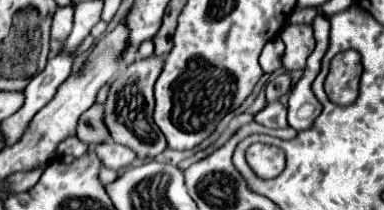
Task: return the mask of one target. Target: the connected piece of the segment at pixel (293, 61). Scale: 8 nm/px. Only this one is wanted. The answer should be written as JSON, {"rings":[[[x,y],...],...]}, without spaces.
{"rings":[[[289,24],[285,32],[281,34],[281,40],[285,42],[285,54],[283,54],[283,66],[287,70],[305,68],[307,56],[315,48],[315,38],[312,26],[293,26]]]}

